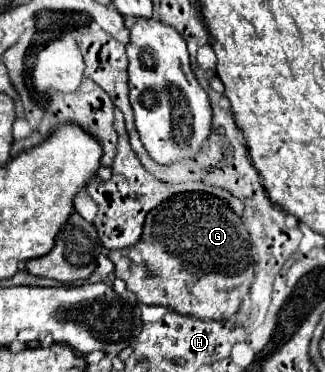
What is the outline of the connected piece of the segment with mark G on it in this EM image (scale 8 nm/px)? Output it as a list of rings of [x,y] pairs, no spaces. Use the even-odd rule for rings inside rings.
[[[197,192],[197,194],[177,194],[177,196],[171,196],[169,200],[165,200],[163,204],[159,204],[157,208],[153,208],[153,210],[147,214],[147,218],[145,218],[145,226],[143,226],[143,234],[141,234],[139,244],[135,244],[135,246],[131,246],[131,248],[119,248],[119,250],[115,250],[115,252],[109,252],[109,258],[111,258],[113,264],[115,264],[115,276],[121,278],[121,280],[127,284],[127,290],[131,290],[141,304],[165,306],[165,308],[171,308],[171,310],[175,310],[175,312],[179,312],[179,314],[189,314],[189,316],[201,318],[201,320],[227,320],[227,318],[231,318],[231,316],[239,310],[243,298],[249,294],[249,286],[251,286],[251,282],[253,282],[251,242],[249,242],[249,234],[247,234],[243,222],[239,220],[237,214],[233,214],[233,212],[231,212],[223,202],[219,202],[215,196],[203,196],[201,192]],[[169,240],[173,240],[173,244],[179,244],[179,242],[181,242],[181,244],[187,246],[187,248],[185,248],[187,252],[185,252],[185,258],[183,258],[183,260],[179,260],[179,256],[175,256],[175,248],[173,248],[173,244],[171,244]]]

